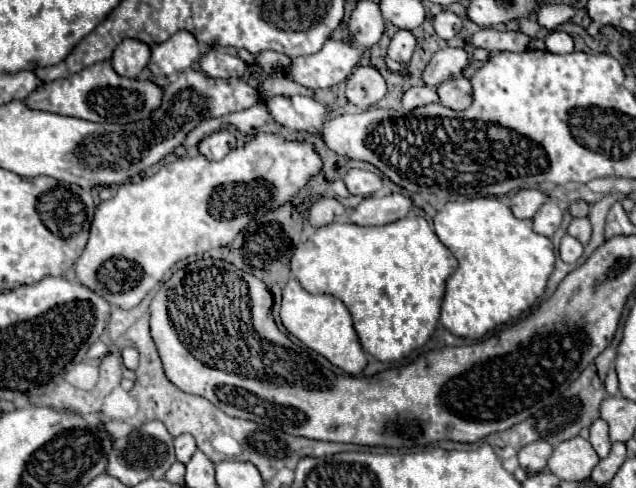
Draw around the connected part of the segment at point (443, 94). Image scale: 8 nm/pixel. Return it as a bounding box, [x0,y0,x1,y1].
[437,76,471,110]

